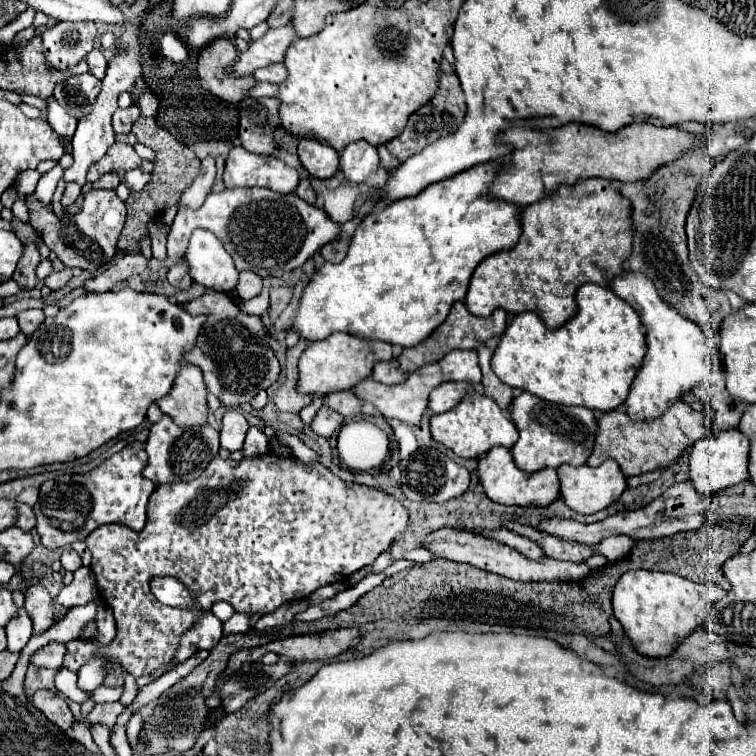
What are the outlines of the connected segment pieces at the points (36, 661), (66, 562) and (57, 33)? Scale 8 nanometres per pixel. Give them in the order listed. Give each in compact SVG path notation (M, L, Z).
M48 644L40 650L36 650L34 656L30 656L30 664L34 666L44 666L44 668L62 668L62 660L66 654L66 646L64 644Z
M64 548L60 562L62 562L62 568L68 570L68 572L76 572L82 566L82 560L80 560L78 552L74 552L72 548Z
M56 22L42 32L46 64L58 70L76 66L94 48L94 38L94 22Z

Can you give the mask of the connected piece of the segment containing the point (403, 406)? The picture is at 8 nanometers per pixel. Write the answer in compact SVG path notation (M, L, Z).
M452 350L442 360L426 364L420 370L408 374L406 382L398 384L398 386L386 386L386 384L374 382L372 378L362 380L358 386L354 386L354 392L358 398L374 404L384 418L396 418L396 420L402 420L406 424L418 424L424 410L428 408L428 396L430 396L432 388L442 384L442 382L450 382L450 380L464 380L464 382L480 384L482 372L478 366L476 350Z

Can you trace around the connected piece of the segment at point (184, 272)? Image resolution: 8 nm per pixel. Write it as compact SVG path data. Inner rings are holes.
M182 260L182 262L176 262L170 270L168 270L168 282L180 290L188 290L190 284L192 284L192 278L190 278L190 272L188 272L188 264Z

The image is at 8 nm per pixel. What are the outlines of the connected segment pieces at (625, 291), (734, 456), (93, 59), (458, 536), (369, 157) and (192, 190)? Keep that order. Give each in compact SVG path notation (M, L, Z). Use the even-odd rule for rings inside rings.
M624 272L612 282L612 290L638 312L642 326L646 328L648 344L644 364L632 382L628 400L624 402L626 414L632 420L654 420L656 416L662 416L662 412L666 412L666 406L670 406L674 400L680 400L686 392L702 384L702 378L706 374L704 358L708 354L706 338L698 326L682 318L670 304L666 304L658 296L654 284L646 276Z
M738 428L710 434L710 438L704 438L692 446L690 482L702 494L712 494L722 488L746 482L748 480L748 450L750 450L750 440L746 440L746 436Z
M94 48L94 50L86 56L86 62L88 62L88 66L90 66L90 74L94 74L96 78L102 80L104 74L106 74L106 66L108 66L108 60L104 58L104 54Z
M440 528L438 532L432 532L422 540L422 548L428 548L436 558L460 562L460 564L472 564L474 568L482 568L492 574L506 576L510 580L520 580L520 582L540 582L540 580L566 580L566 582L578 582L590 572L586 562L562 562L554 558L544 558L540 562L532 562L518 554L516 550L498 544L496 540L486 540L484 536L474 536L474 532L462 532L456 528Z
M366 140L348 144L346 150L340 156L340 170L344 172L348 182L360 184L366 180L370 172L376 172L380 168L378 162L378 150L376 146L368 144Z
M214 158L202 160L200 174L198 174L198 178L194 178L194 182L182 192L178 208L200 208L202 202L206 200L206 196L210 194L210 188L212 188L212 184L214 184L214 176L216 176Z

